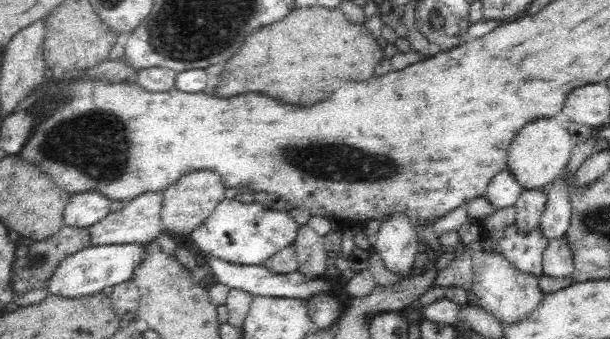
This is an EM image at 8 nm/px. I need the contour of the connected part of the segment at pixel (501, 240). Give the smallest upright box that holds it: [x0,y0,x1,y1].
[480,222,549,277]

